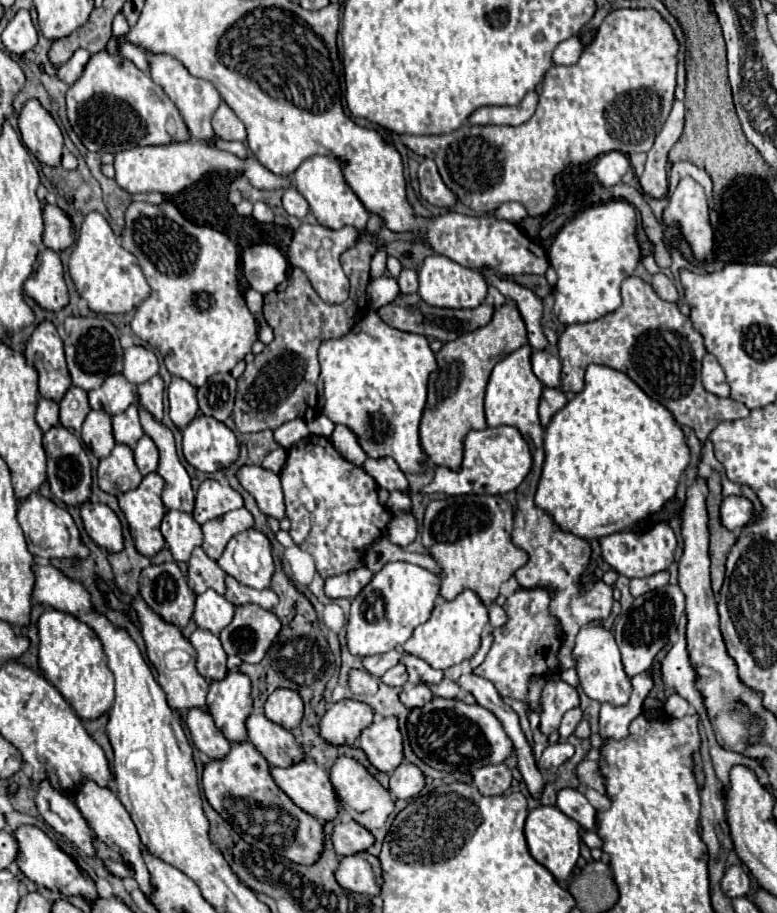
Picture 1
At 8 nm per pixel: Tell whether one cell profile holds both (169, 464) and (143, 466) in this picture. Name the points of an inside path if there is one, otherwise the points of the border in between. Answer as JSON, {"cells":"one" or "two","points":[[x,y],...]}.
{"cells":"two","points":[[145,433],[148,436],[150,436],[150,438],[152,438],[154,444],[156,444],[159,450],[159,466],[157,472]]}

